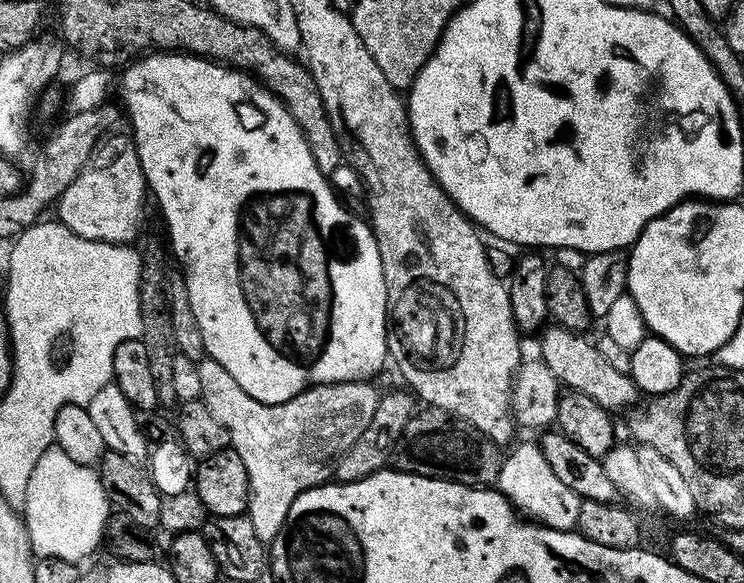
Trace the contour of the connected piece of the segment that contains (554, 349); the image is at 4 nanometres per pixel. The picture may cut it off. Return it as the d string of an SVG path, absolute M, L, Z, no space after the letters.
M545 327L539 337L539 359L544 360L546 366L550 366L550 374L554 374L554 378L559 380L565 389L586 394L586 398L594 398L594 402L598 402L598 406L602 406L610 414L616 414L619 408L631 409L635 405L632 403L638 398L641 399L640 389L636 387L629 373L614 370L614 366L606 362L602 350L598 350L595 343L591 339L588 341L586 337L587 335L571 332L568 328Z

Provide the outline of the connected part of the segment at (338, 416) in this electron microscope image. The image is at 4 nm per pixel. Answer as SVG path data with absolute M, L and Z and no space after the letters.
M205 358L197 363L198 379L202 382L202 394L200 399L226 426L230 447L242 458L246 466L246 474L249 476L248 508L246 515L254 526L254 534L266 546L271 545L274 538L282 530L286 518L290 514L290 506L294 506L294 498L311 488L318 488L333 475L336 459L370 426L370 418L374 418L374 410L378 410L378 402L381 393L376 392L372 382L368 380L347 380L346 382L334 382L333 384L314 384L304 392L300 392L294 398L290 398L281 404L267 404L258 402L258 398L250 398L230 373L222 370L218 362Z

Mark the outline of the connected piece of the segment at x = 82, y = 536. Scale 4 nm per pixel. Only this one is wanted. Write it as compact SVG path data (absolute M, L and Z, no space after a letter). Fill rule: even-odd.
M47 448L34 466L26 487L22 519L28 528L28 540L37 557L49 556L81 562L105 539L110 501L108 491L100 486L100 474L95 467L74 462L66 450Z

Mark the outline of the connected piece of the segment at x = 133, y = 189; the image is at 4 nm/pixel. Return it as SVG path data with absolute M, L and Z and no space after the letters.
M109 135L108 168L89 166L81 172L62 193L58 201L58 219L74 234L87 240L107 244L131 245L132 239L141 235L140 219L144 216L146 185L144 171L136 153L136 142L131 135Z

